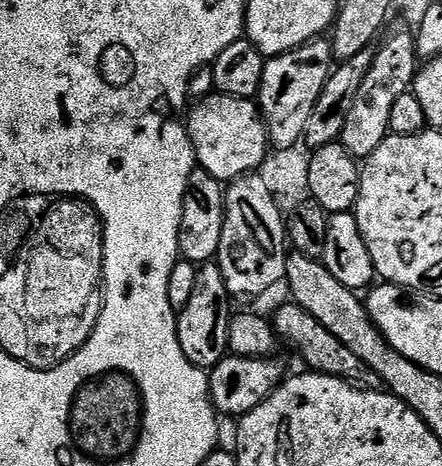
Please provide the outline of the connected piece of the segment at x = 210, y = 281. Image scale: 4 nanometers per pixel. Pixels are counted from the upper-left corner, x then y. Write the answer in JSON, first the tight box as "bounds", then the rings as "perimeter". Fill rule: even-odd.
{"bounds":[176,262,230,370],"perimeter":[[[209,262],[199,265],[194,278],[194,294],[190,294],[190,302],[186,302],[186,306],[179,309],[176,318],[178,342],[182,346],[182,354],[186,354],[186,358],[190,358],[194,366],[211,370],[229,355],[228,303],[230,303],[230,297],[219,263]]]}

